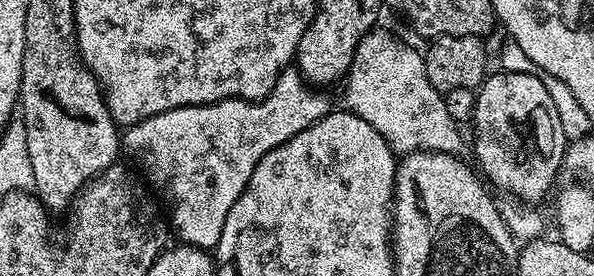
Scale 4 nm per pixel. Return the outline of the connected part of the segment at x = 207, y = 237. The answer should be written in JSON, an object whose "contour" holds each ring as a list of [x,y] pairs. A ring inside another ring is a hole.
{"contour":[[[288,68],[279,73],[277,84],[260,102],[246,102],[244,98],[226,98],[220,102],[213,104],[205,104],[204,106],[186,106],[185,108],[173,108],[169,112],[161,112],[157,116],[149,116],[143,122],[138,122],[136,126],[126,127],[125,133],[121,138],[121,146],[124,151],[127,150],[143,165],[145,173],[151,177],[150,185],[152,187],[160,186],[167,193],[167,198],[171,201],[171,218],[169,214],[169,226],[180,243],[184,246],[196,246],[199,250],[210,251],[212,248],[218,247],[221,240],[221,232],[225,228],[225,216],[229,216],[229,208],[233,208],[233,204],[237,204],[237,200],[241,196],[241,192],[245,192],[245,188],[249,184],[249,176],[253,176],[253,168],[257,168],[257,164],[261,160],[261,156],[265,156],[269,152],[273,152],[273,148],[277,148],[281,144],[285,144],[285,140],[289,140],[293,136],[297,136],[297,132],[305,132],[307,126],[312,126],[317,120],[321,120],[332,109],[333,103],[326,98],[326,93],[320,92],[318,89],[312,88],[308,83],[304,82],[302,74],[298,69]]]}

